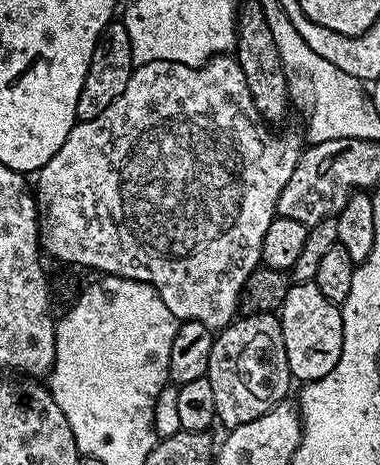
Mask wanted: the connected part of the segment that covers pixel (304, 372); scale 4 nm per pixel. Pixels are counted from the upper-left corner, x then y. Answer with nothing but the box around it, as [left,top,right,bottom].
[277,282,343,384]

